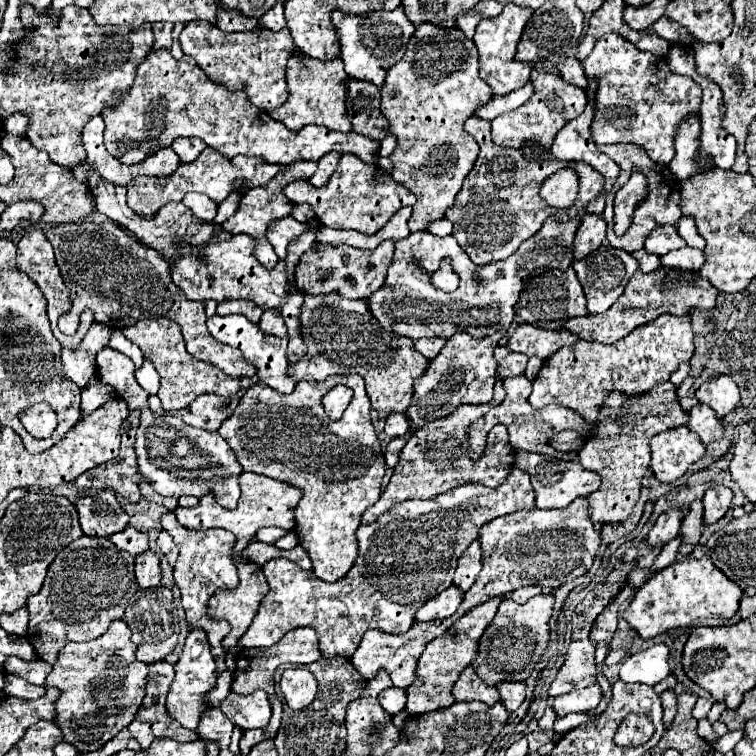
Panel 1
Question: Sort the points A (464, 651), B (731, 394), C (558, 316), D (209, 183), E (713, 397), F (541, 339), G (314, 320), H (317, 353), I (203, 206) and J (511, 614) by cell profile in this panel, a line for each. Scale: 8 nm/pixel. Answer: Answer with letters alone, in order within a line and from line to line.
A
B E
C
D
F
G H
I
J

